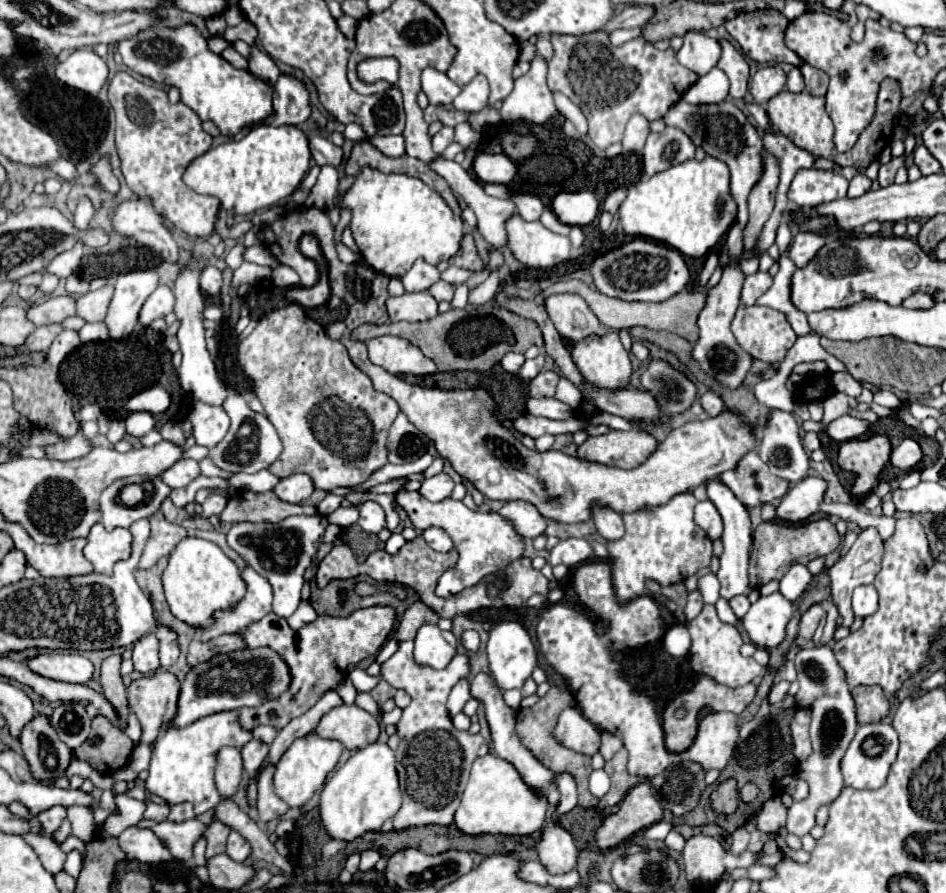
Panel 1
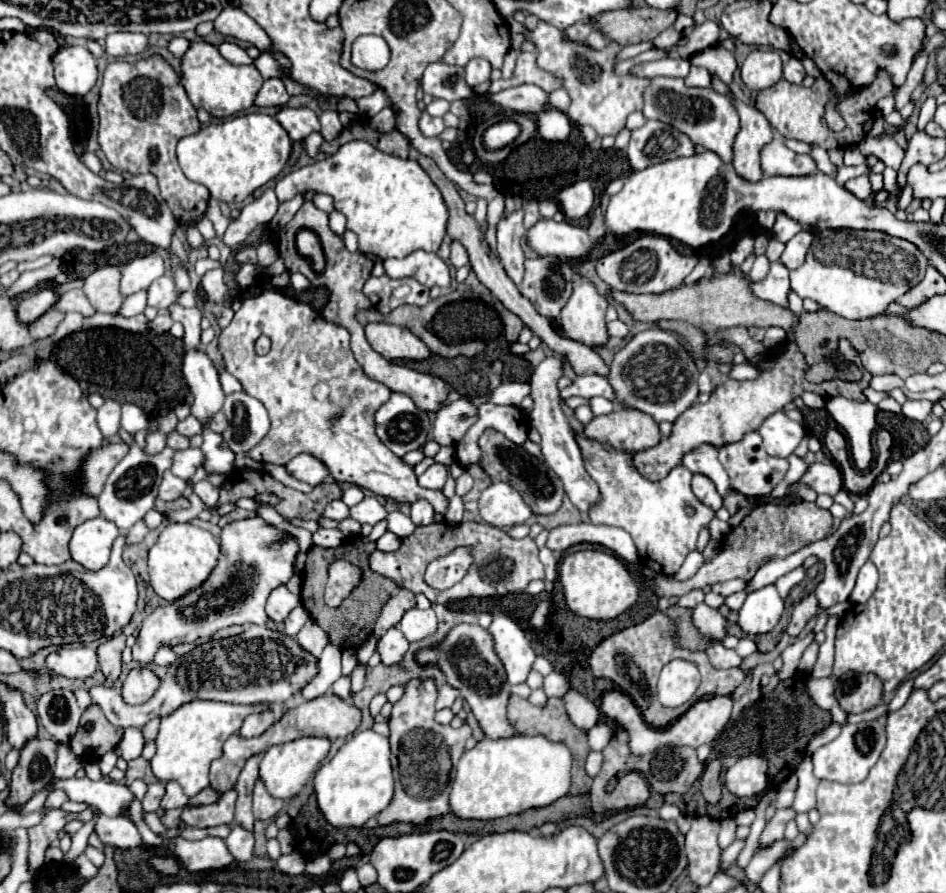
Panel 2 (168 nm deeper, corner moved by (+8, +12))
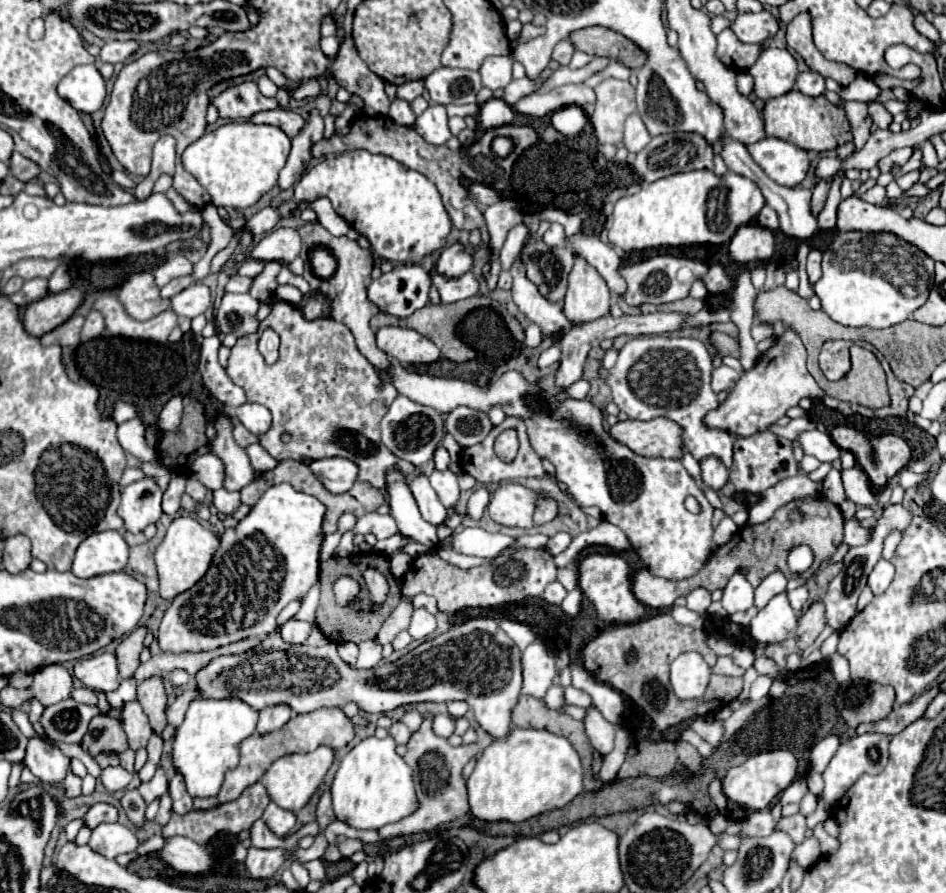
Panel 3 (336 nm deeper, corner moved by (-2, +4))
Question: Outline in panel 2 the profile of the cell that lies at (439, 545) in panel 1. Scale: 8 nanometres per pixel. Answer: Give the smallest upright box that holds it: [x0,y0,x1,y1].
[410,500,434,526]

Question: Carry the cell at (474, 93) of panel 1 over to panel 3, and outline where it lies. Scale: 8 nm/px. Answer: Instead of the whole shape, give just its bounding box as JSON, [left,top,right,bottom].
[480,56,512,90]

